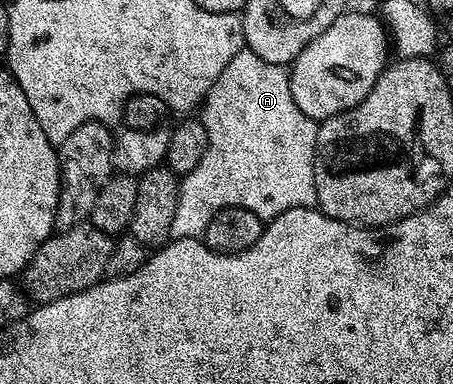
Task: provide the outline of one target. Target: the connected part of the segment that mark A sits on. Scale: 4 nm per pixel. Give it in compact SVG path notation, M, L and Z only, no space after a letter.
M240 51L226 65L222 77L214 81L202 104L202 122L208 134L208 148L198 161L198 169L180 180L178 213L174 213L173 236L177 239L200 239L210 221L227 207L250 209L259 219L271 221L290 209L315 208L317 120L298 109L290 89L290 74L281 64L262 61L258 53Z

